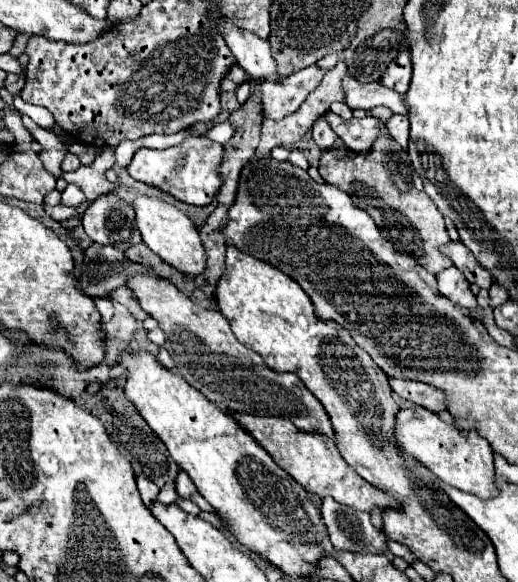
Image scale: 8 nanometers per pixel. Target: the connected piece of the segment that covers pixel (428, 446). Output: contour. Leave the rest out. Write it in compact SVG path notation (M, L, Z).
M410 407L410 409L400 409L396 413L394 437L400 445L400 449L408 457L422 463L444 483L458 487L462 491L476 493L478 497L484 497L484 499L496 495L492 447L484 437L478 435L476 429L460 431L454 425L444 423L436 413L432 413L424 407Z

